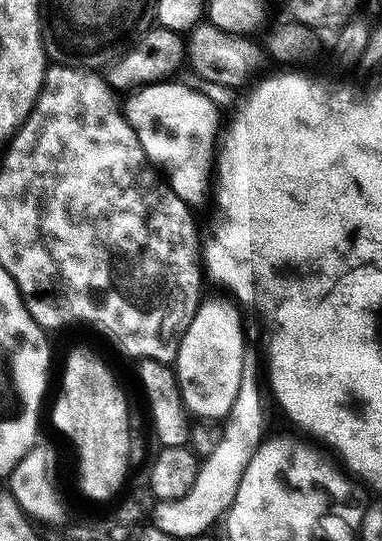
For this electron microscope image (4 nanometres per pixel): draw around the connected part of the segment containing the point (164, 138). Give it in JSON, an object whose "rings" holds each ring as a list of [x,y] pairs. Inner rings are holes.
{"rings":[[[168,79],[156,85],[144,85],[134,90],[128,96],[131,98],[122,102],[121,108],[129,127],[137,131],[148,162],[161,170],[171,190],[186,205],[198,207],[206,197],[208,200],[213,185],[213,162],[221,133],[219,109],[205,94],[177,82]]]}

